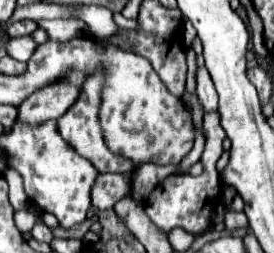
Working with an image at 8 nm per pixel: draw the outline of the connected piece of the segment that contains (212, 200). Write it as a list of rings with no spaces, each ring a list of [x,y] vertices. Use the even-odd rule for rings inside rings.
[[[218,111],[204,115],[202,127],[206,133],[206,149],[204,149],[204,157],[202,157],[204,171],[196,177],[190,173],[170,175],[164,181],[160,181],[158,187],[148,195],[148,205],[144,211],[150,217],[150,221],[164,233],[170,233],[174,227],[182,227],[188,233],[204,233],[210,227],[210,221],[212,221],[212,215],[214,215],[214,209],[218,203],[216,193],[222,191],[222,181],[220,181],[220,173],[216,171],[216,161],[222,155],[222,141],[226,137],[226,133],[220,127]]]

